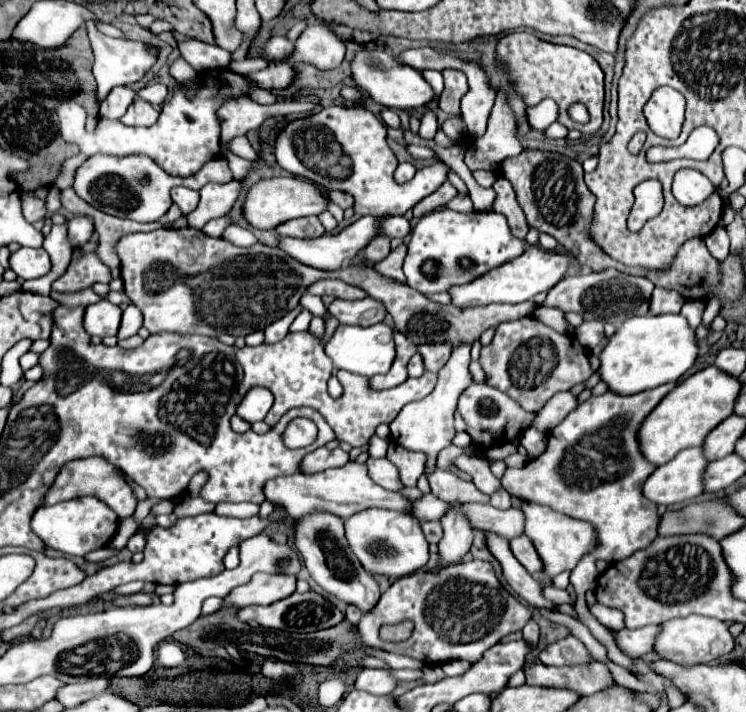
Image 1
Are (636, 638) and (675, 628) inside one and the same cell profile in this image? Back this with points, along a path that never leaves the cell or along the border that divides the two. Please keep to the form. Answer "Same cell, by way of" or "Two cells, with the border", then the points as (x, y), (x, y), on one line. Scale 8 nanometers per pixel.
Two cells, with the border (652, 655), (653, 638), (655, 638), (655, 636), (657, 635), (659, 625)

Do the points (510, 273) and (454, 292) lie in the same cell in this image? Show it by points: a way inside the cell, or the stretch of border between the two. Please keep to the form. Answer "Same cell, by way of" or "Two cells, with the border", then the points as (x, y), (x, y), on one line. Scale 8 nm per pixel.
Same cell, by way of (484, 283)

